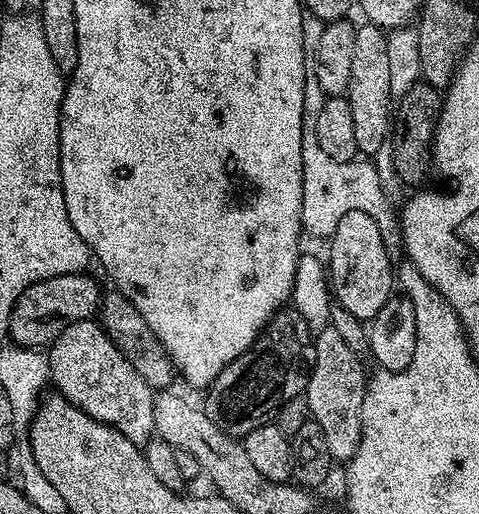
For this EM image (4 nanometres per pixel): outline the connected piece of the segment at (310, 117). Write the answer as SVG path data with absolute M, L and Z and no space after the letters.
M311 73L306 77L304 86L304 112L302 113L302 217L300 226L305 236L313 235L316 239L331 240L338 221L346 213L361 211L370 213L385 236L400 235L397 212L392 212L388 199L384 196L384 187L380 184L381 172L376 170L372 161L353 161L339 163L329 157L322 145L318 145L318 113L322 113L325 101L324 90L318 85L318 77Z

